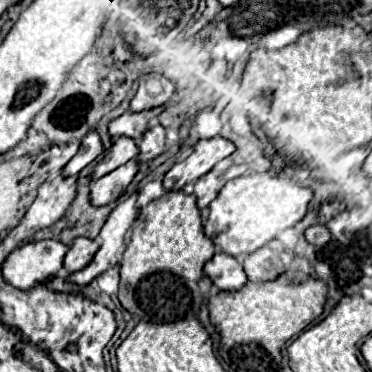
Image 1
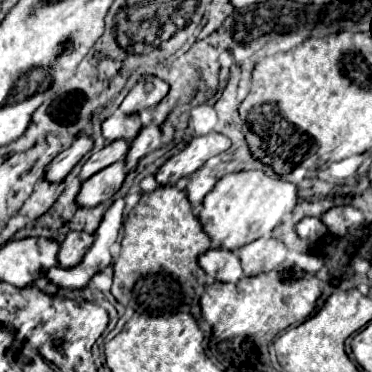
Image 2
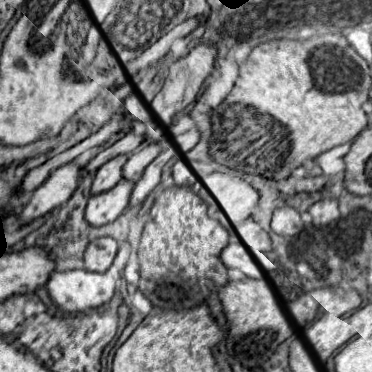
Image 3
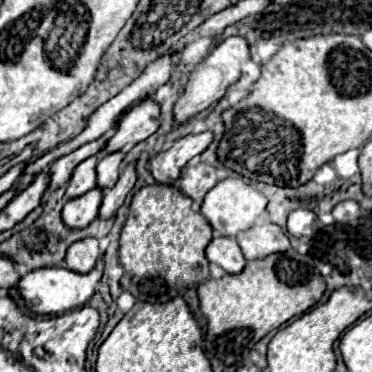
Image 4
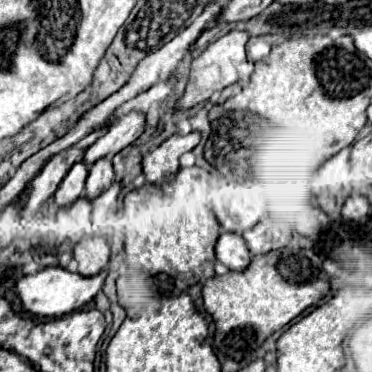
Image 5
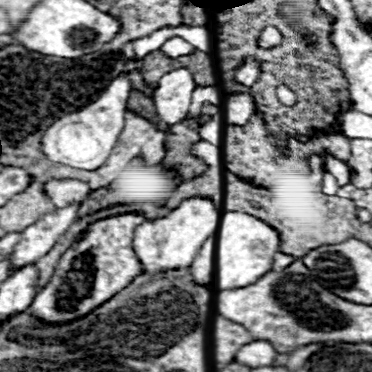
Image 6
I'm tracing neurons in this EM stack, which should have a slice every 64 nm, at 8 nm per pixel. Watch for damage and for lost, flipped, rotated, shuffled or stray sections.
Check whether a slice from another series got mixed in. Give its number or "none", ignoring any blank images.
6

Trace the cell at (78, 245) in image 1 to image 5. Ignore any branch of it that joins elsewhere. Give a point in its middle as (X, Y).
(93, 257)

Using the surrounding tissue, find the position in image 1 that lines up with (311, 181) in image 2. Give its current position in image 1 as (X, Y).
(318, 185)

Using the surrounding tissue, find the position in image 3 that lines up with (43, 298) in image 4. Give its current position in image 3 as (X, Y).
(62, 301)

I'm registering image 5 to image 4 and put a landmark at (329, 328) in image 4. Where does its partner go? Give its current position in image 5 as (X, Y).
(336, 327)

